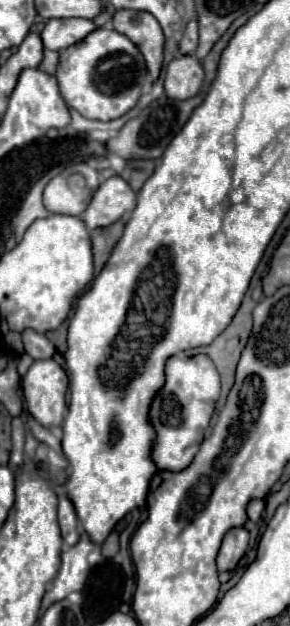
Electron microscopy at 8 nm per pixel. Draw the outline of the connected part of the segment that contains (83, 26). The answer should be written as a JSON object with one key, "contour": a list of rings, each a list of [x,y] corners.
{"contour":[[[59,18],[59,20],[49,20],[45,30],[41,32],[43,46],[47,50],[63,50],[79,40],[83,40],[89,32],[93,32],[97,26],[93,20],[85,18]]]}

